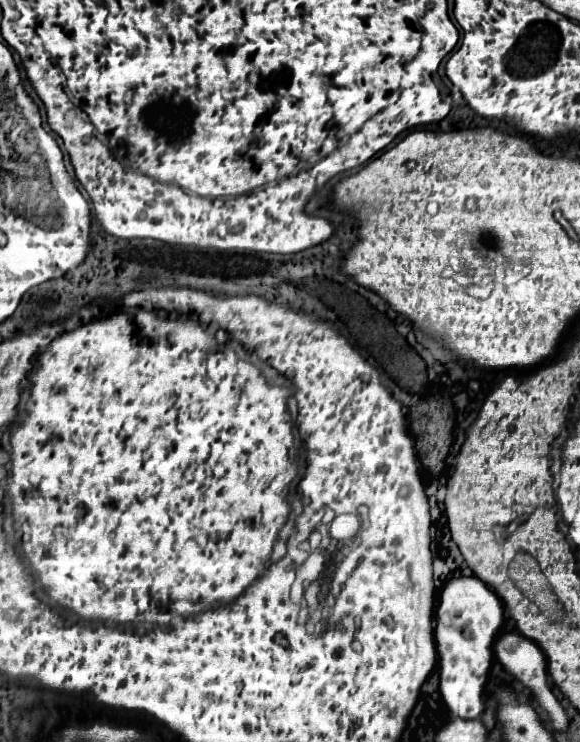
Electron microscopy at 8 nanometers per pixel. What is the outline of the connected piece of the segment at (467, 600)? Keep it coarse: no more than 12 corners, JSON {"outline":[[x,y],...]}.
{"outline":[[475,577],[447,583],[435,643],[439,691],[477,719],[499,599]]}

